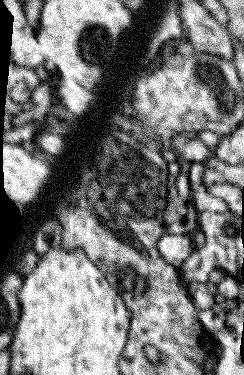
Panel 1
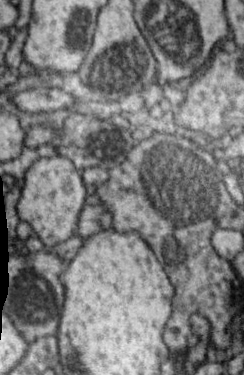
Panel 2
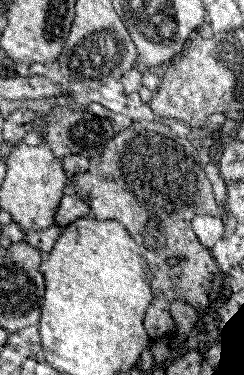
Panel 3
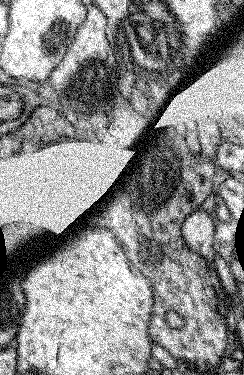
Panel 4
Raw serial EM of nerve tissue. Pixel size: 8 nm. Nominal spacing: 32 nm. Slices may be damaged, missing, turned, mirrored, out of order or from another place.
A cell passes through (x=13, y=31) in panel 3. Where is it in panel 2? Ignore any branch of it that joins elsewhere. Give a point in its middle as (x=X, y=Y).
(x=64, y=16)

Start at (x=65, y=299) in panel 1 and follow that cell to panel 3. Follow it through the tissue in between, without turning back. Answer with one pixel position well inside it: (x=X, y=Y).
(x=98, y=286)

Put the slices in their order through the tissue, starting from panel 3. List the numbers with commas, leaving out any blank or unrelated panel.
3, 2, 1, 4

